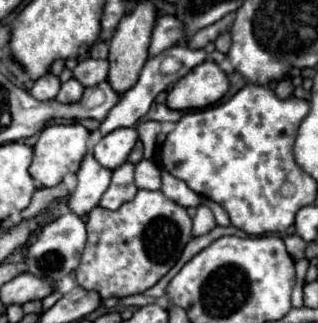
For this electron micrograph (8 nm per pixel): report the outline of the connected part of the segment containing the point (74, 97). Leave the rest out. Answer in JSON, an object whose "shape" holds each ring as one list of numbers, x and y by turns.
{"shape":[[71,78,69,82,65,82,63,86,61,86,61,90,59,90,59,94,57,94,57,98,55,100,59,100,59,102,63,102,63,104,73,104,73,102,79,102,81,100,81,96,83,96,83,84,81,82,77,82,75,78]]}

